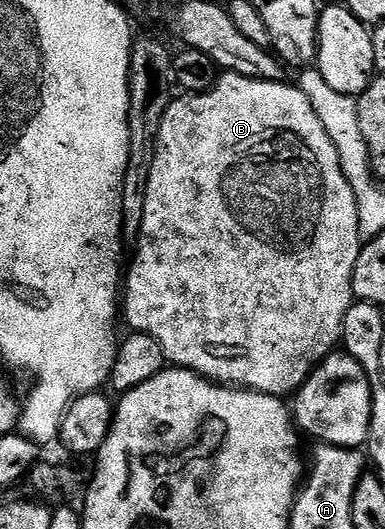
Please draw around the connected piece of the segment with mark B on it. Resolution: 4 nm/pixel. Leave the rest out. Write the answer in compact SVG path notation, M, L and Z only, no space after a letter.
M230 73L220 74L215 80L215 86L209 91L202 93L189 93L180 97L172 98L171 103L167 106L165 117L161 121L161 133L157 137L157 153L153 157L153 169L149 173L149 189L145 193L145 213L143 214L143 224L139 230L139 241L135 255L135 260L130 260L129 266L125 271L125 290L121 295L121 315L127 318L127 323L131 326L132 332L148 335L161 345L163 358L168 364L174 365L179 369L194 371L196 375L201 375L205 379L210 379L216 383L247 388L252 391L260 391L266 395L278 395L280 397L291 397L302 387L307 376L340 346L343 337L343 322L345 313L351 308L353 296L351 286L353 285L353 269L357 265L359 248L363 246L365 240L359 234L359 210L357 209L357 197L341 169L341 161L329 133L325 133L325 125L321 117L313 109L309 97L297 85L291 87L287 81L272 81L270 79L250 79L244 75L232 75Z

